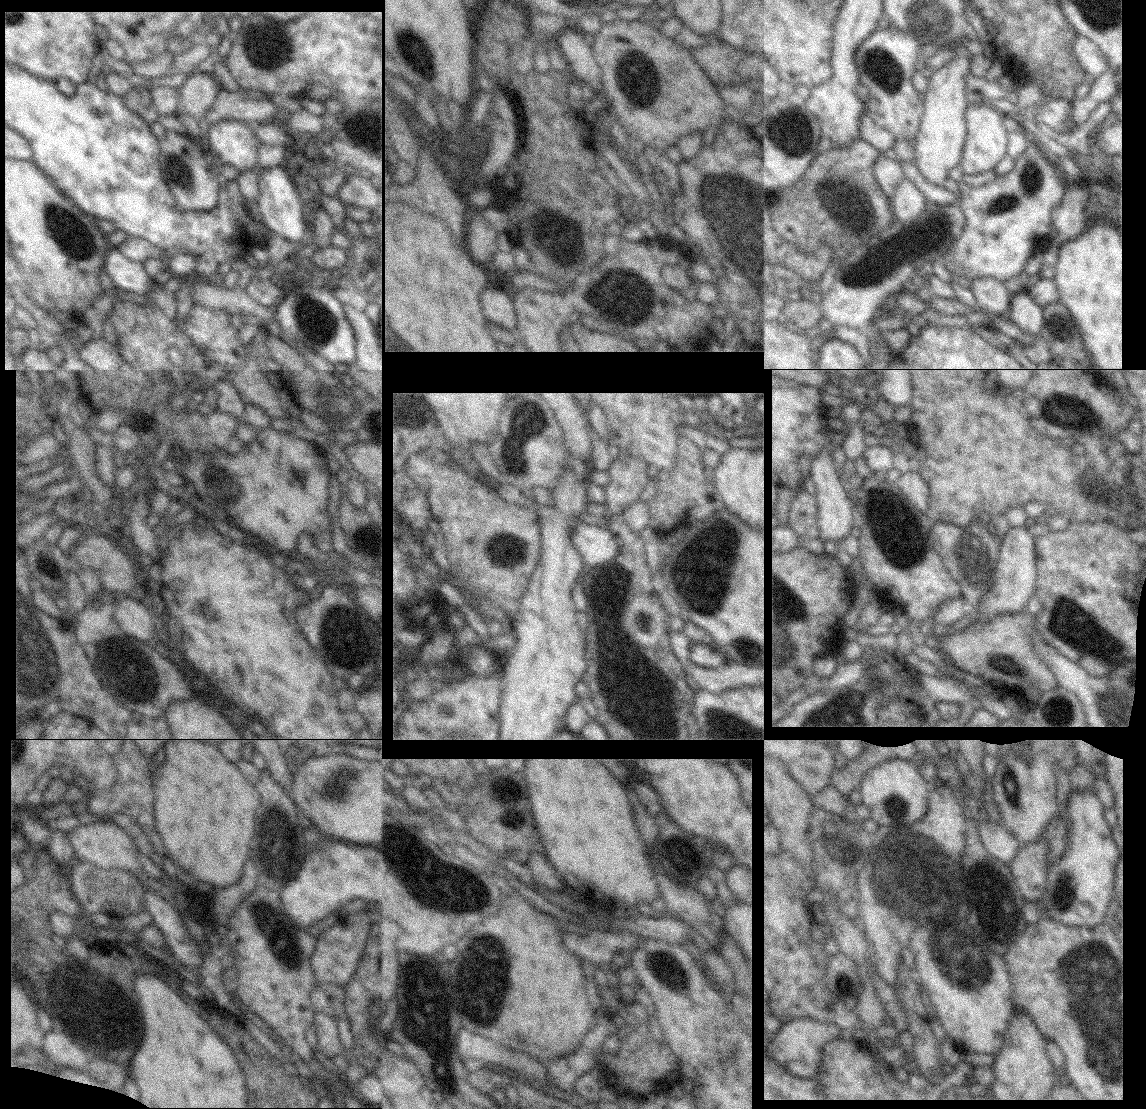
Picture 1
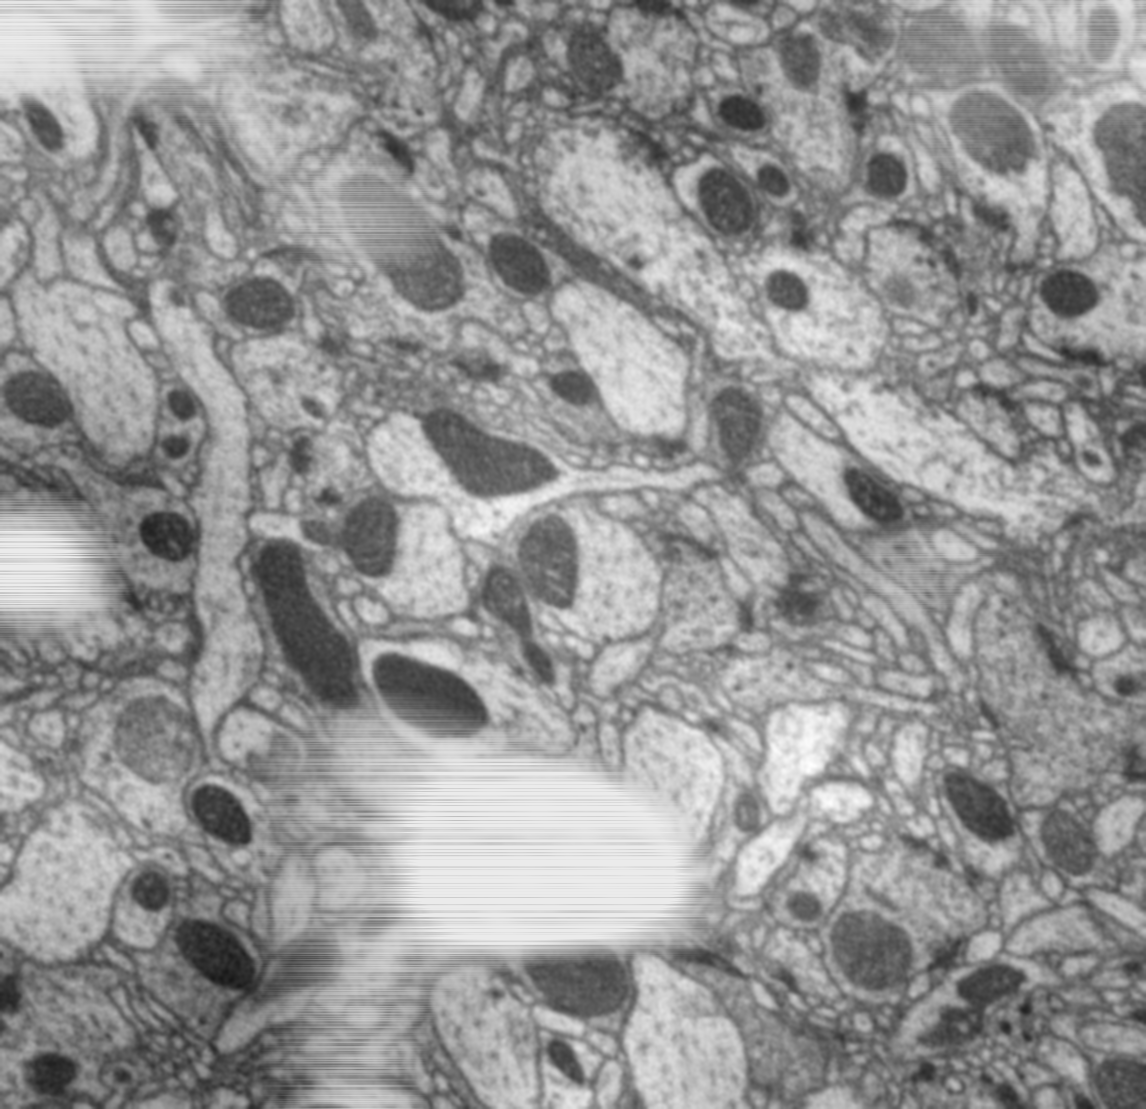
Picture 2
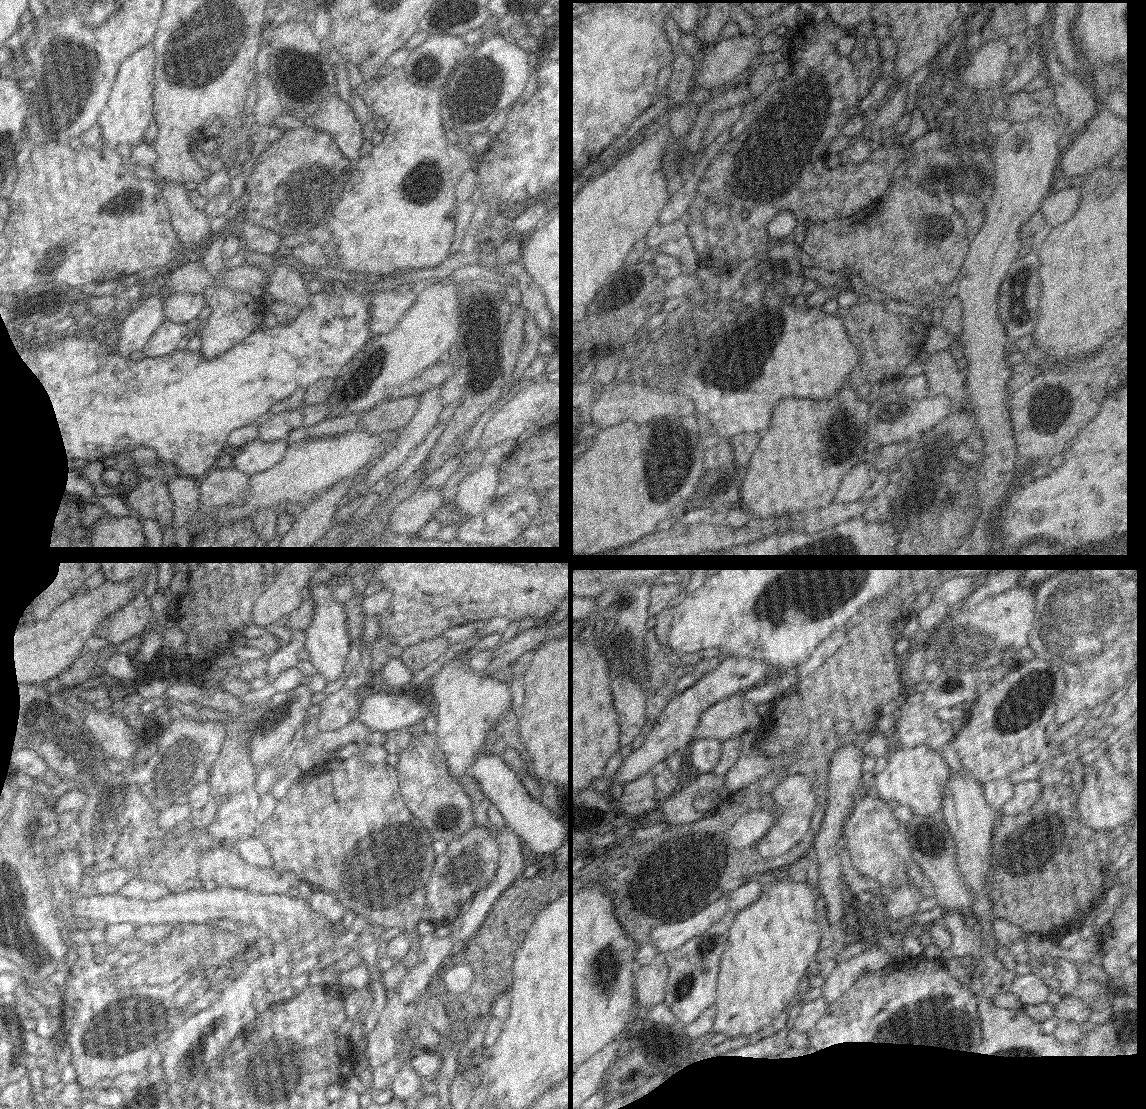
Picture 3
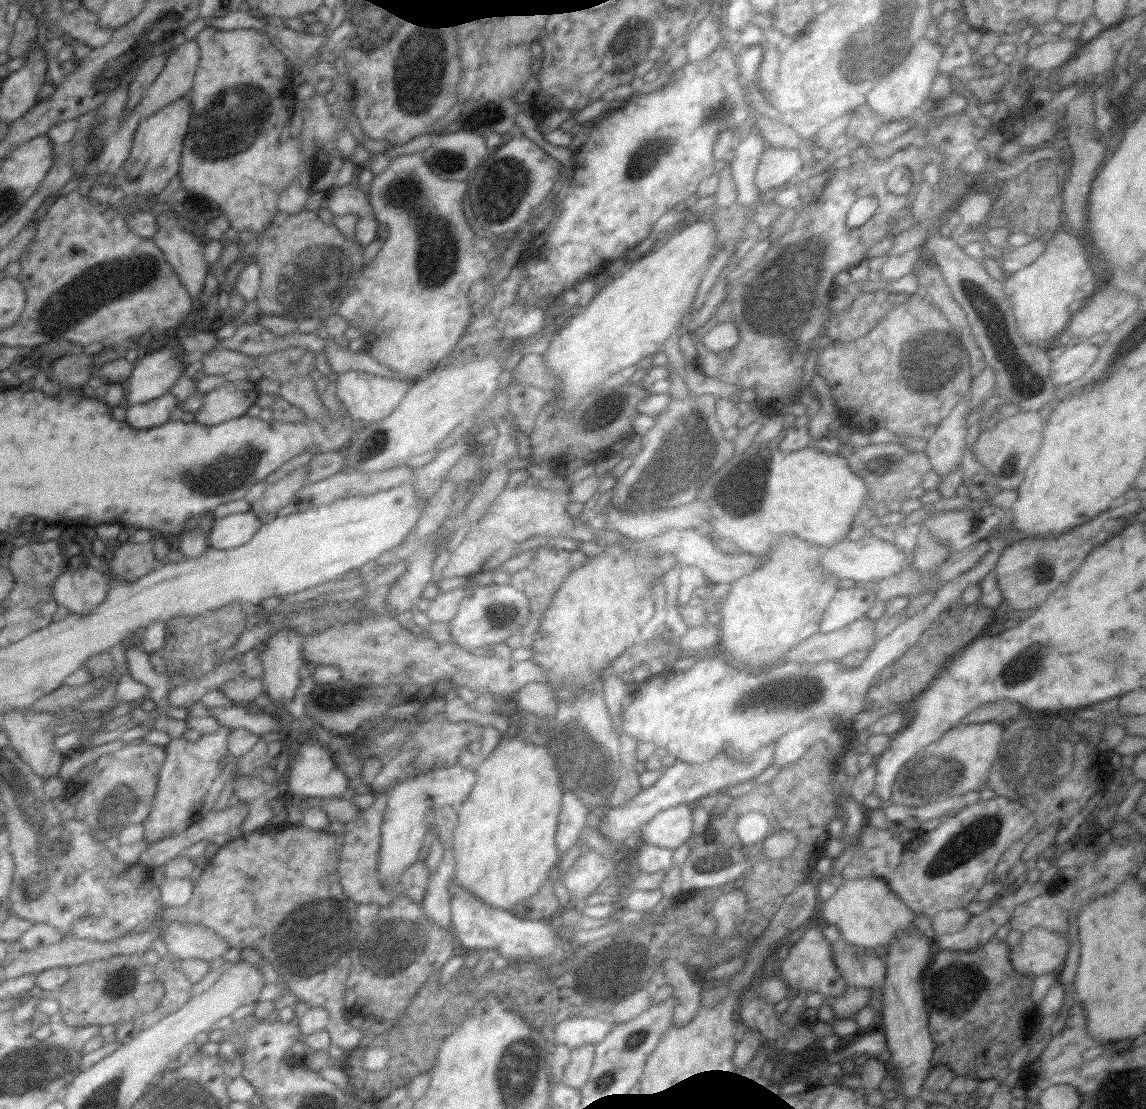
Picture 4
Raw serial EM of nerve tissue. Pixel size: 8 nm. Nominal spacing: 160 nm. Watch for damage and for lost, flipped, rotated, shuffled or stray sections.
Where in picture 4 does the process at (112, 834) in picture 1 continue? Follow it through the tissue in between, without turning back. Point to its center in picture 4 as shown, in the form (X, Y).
(670, 827)

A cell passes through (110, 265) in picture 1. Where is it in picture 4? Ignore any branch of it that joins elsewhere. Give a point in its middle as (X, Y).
(234, 532)

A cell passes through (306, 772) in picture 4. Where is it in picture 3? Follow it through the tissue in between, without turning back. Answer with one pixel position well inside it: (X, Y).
(392, 711)

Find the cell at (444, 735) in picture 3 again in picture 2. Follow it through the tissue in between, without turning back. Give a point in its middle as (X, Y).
(801, 739)

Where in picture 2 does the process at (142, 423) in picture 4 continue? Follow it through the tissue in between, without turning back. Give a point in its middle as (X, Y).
(1047, 420)

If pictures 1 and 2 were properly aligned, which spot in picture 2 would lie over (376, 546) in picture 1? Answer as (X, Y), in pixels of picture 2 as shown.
(748, 110)

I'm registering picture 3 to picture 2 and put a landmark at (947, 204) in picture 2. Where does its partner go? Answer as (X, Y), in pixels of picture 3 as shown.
(255, 111)

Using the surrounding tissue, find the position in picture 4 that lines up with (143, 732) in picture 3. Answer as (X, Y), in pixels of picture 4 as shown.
(90, 778)

